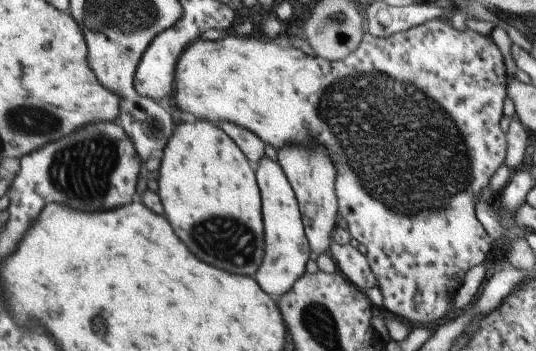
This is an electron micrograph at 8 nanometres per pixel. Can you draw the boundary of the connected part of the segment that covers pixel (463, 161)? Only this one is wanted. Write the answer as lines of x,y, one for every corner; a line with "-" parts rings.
436,18
410,27
406,30
402,30
402,32
390,34
390,36
386,36
384,38
372,36
368,32
364,33
362,34
361,41
356,47
356,50
353,50
350,54
348,54
348,56
344,57
342,62
330,62
330,60
324,60
324,58
318,58
318,56
308,56
306,52
302,52
302,50
298,50
298,48
294,48
294,46
290,46
290,44
286,44
286,46
284,46
284,44
280,44
280,42
276,42
276,40
270,40
270,38
262,38
262,40
244,40
244,38
240,38
238,36
229,36
224,37
224,40
216,40
216,42
200,39
200,44
192,42
192,48
188,48
188,52
184,54
184,60
180,60
180,72
175,73
176,84
174,96
176,96
178,104
180,104
178,107
184,112
191,112
193,115
196,114
197,120
213,120
217,124
219,121
228,121
239,124
240,126
255,132
266,144
272,145
277,150
284,148
284,146
288,146
288,144
298,144
298,146
308,146
308,144
316,144
316,142
318,142
318,144
324,144
324,146
330,150
330,158
335,161
336,168
338,170
338,178
336,178
336,194
339,200
339,214
344,218
346,228
348,232
350,232
351,238
357,240
358,244
362,244
362,246
366,249
365,257
368,266
376,279
377,287
382,295
382,305
380,308
384,308
384,310
386,310
386,312
390,315
392,314
392,316
400,316
400,318
404,318
404,320
412,323
412,326
414,327
416,327
416,324
420,324
420,322
434,322
434,320
438,320
442,318
442,316
446,316
446,313
452,307
452,298
454,298
454,294
458,289
458,286
460,286
462,278
464,278
464,274
466,274
472,266
480,264
484,258
486,258
486,254
488,254
492,245
490,236
488,236
488,233
484,230
484,228
482,228
482,225
476,218
476,212
474,212
476,198
481,195
489,197
486,194
486,186
488,186
488,182
490,182
490,176
492,176
494,171
500,166
500,164
502,164
506,150
505,134
503,134
502,130
498,127
498,121
503,116
503,100
506,97
504,60
498,50
498,47
494,44
494,42
492,42
490,35
482,36
482,34
478,34
478,32
470,30
468,26
466,26
463,31
458,31
454,29
451,24
447,24
440,18

